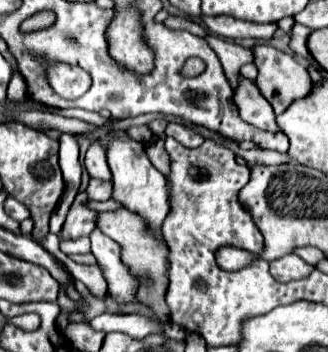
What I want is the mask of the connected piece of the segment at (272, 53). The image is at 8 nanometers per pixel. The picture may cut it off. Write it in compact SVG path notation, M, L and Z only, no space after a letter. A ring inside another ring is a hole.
M267 44L253 46L251 50L255 56L253 64L259 70L255 84L273 106L275 114L283 112L291 100L307 96L311 90L311 78L307 74L307 68L301 66L291 54L285 54Z

